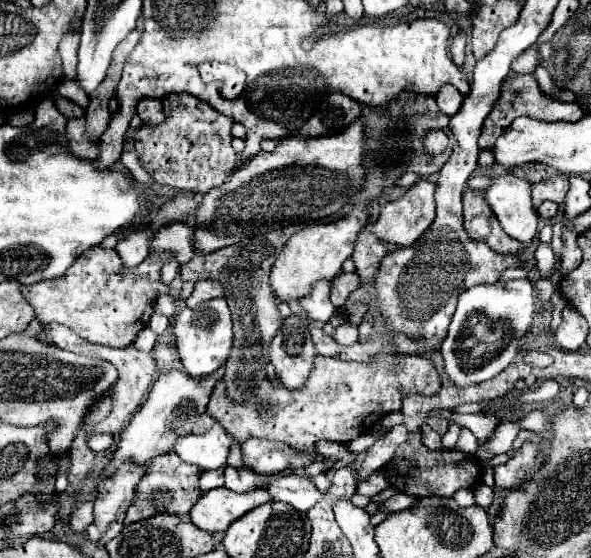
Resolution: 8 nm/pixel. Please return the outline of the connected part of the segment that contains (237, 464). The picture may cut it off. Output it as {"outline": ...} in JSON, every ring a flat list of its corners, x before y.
{"outline":[[233,439,232,443,233,444,231,445,231,450,228,456,227,464,233,465,235,468,242,468,244,467,244,464,242,461,240,445,238,441,236,441,236,439]]}

